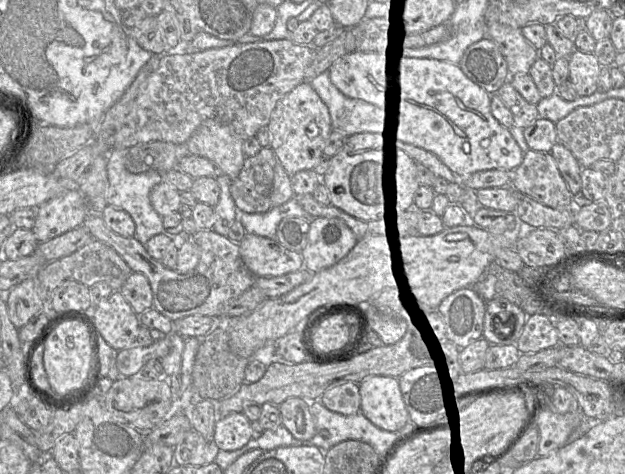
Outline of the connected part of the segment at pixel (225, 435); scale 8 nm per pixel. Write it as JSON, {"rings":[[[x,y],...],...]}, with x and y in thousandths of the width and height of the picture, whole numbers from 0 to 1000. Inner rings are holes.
{"rings":[[[371,869],[346,888],[341,932],[350,949],[374,951],[403,926],[402,888],[387,869]]]}

